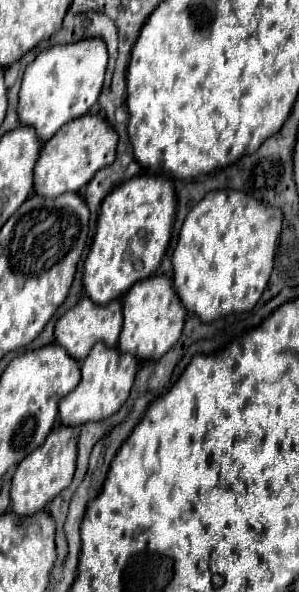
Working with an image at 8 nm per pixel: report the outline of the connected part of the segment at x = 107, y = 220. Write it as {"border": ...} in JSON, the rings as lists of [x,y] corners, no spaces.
{"border":[[[138,174],[114,188],[102,202],[98,228],[84,260],[84,290],[90,300],[104,306],[118,300],[142,278],[150,278],[162,262],[170,242],[176,212],[176,194],[168,178]]]}

